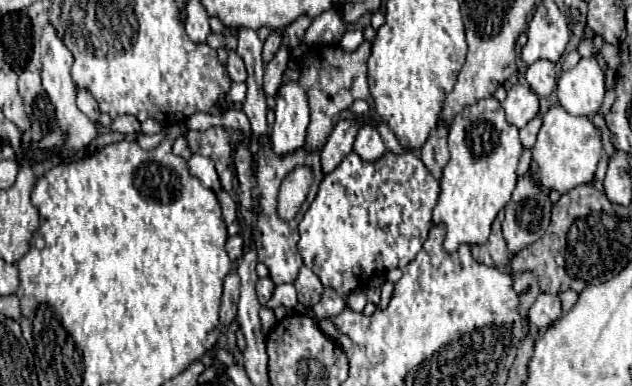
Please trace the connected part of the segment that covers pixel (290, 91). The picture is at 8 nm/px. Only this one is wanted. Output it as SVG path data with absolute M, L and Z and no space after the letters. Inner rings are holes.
M289 81L279 89L277 97L275 123L271 133L273 153L283 157L301 149L305 143L307 125L309 125L307 95L295 81Z

